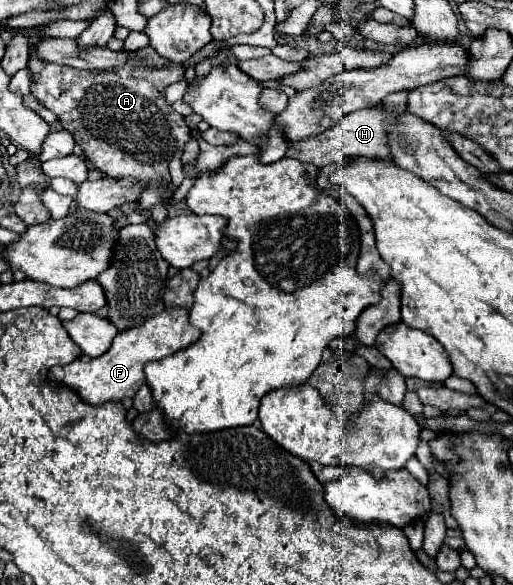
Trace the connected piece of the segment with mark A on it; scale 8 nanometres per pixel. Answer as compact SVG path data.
M34 55L30 57L28 67L34 73L34 85L32 85L32 95L44 103L46 109L58 115L60 123L64 125L66 131L70 131L76 139L76 143L82 147L86 159L102 171L106 177L112 179L124 179L132 177L138 179L144 185L144 191L140 193L140 199L136 201L140 211L150 211L156 203L168 205L170 201L164 201L164 193L170 187L170 171L168 165L172 159L182 157L184 145L190 141L190 127L186 125L184 117L176 113L164 97L164 89L176 81L184 79L184 67L182 64L170 62L170 67L154 69L144 63L134 63L124 65L118 69L106 69L106 71L80 71L72 69L68 65L56 65L56 63L44 63L36 59Z

